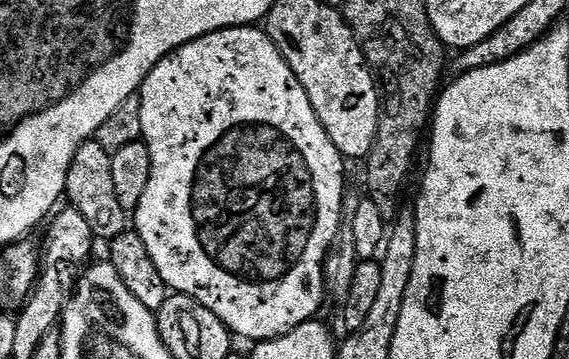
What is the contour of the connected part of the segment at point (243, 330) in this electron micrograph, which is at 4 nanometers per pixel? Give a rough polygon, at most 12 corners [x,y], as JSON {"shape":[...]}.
{"shape":[[261,27],[142,83],[132,224],[235,337],[315,319],[348,164]]}

